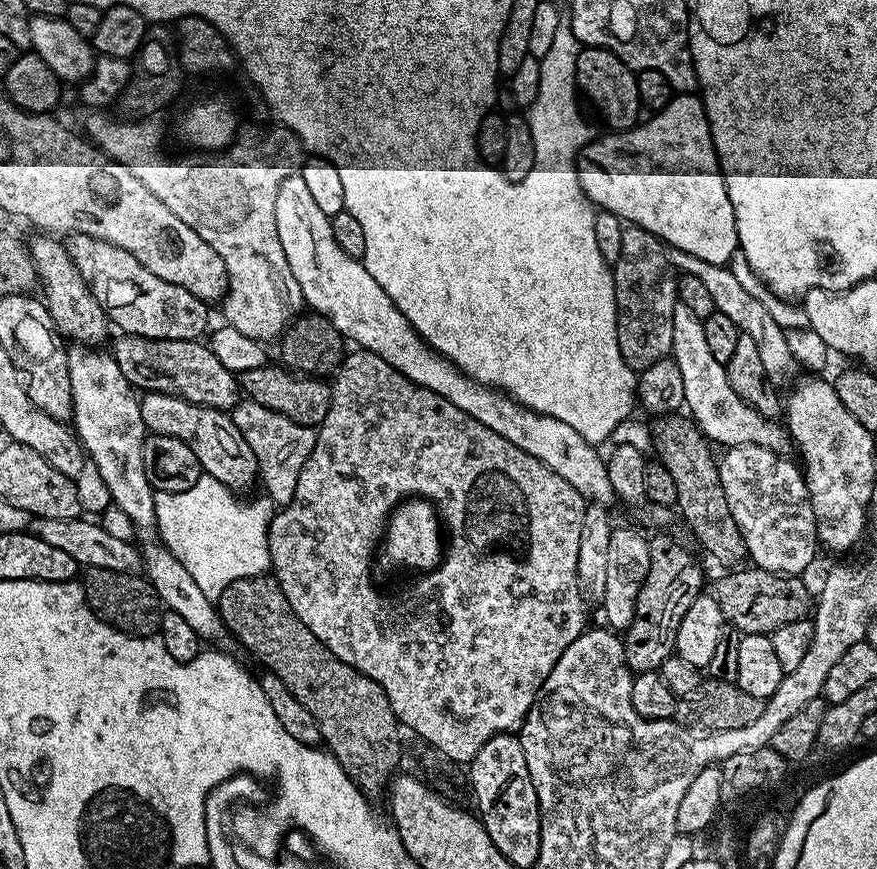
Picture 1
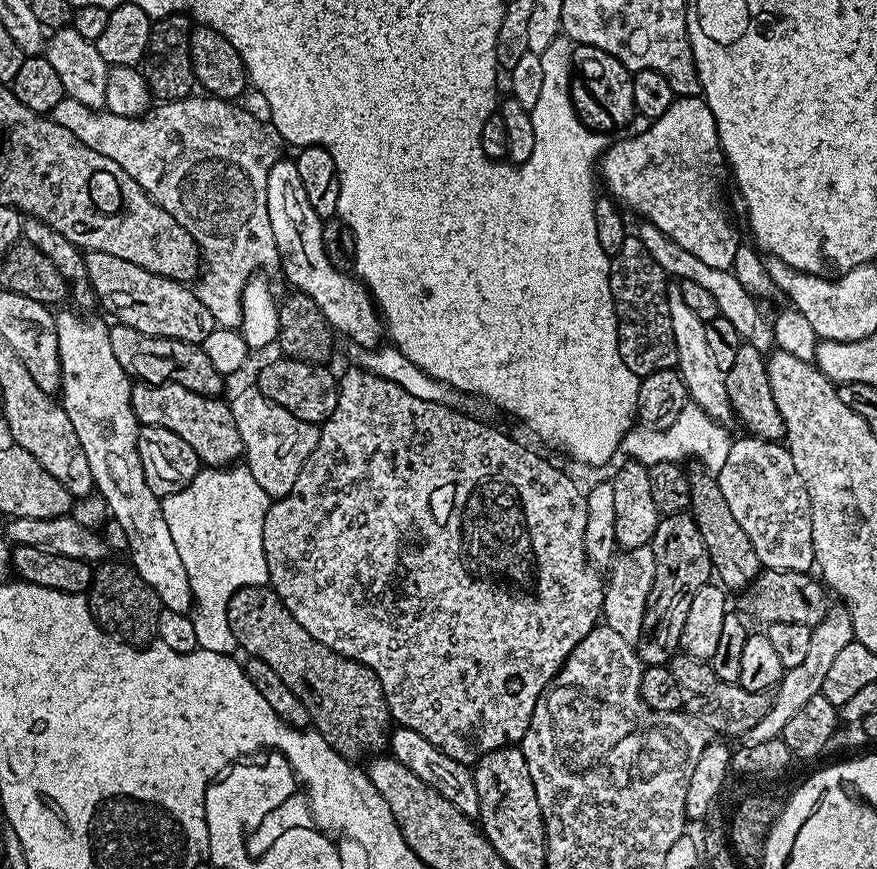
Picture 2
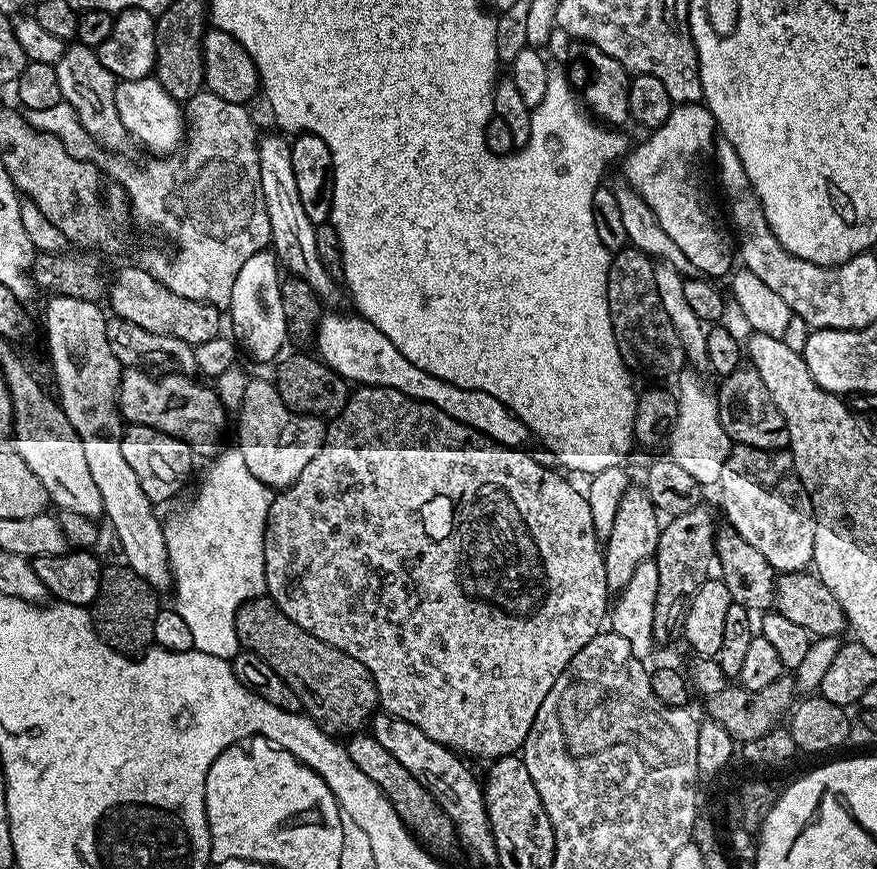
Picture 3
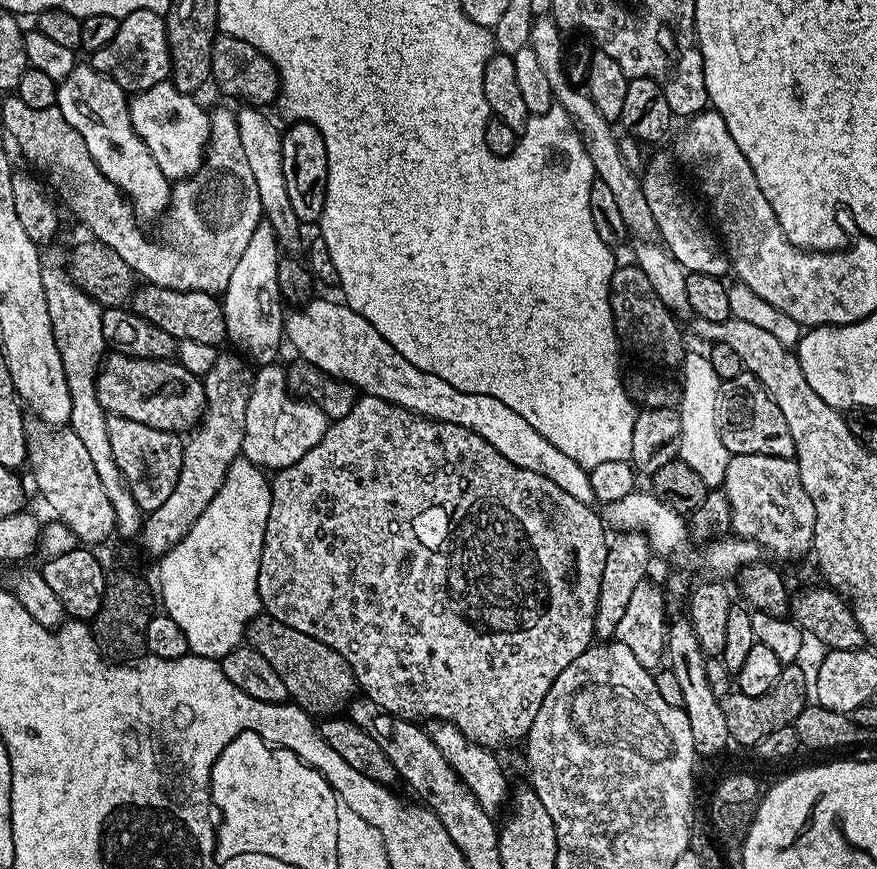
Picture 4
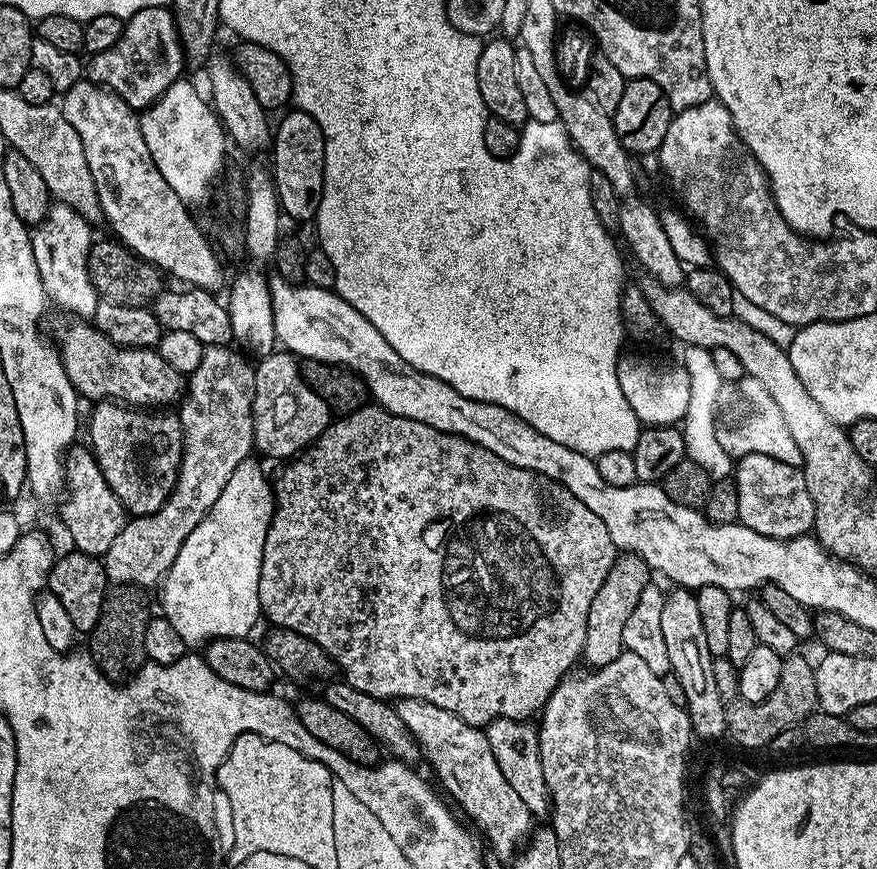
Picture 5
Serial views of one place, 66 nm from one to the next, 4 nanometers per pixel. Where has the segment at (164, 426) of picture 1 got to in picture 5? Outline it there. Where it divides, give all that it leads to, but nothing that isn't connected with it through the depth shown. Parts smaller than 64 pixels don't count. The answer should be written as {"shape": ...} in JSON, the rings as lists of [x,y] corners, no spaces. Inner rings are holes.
{"shape":[[[76,318],[68,323],[72,324],[60,332],[60,344],[58,340],[60,362],[66,370],[66,378],[70,378],[83,399],[85,396],[91,402],[115,402],[141,410],[164,410],[183,397],[185,377],[174,370],[156,348],[123,348],[110,342],[110,338],[91,322]]]}

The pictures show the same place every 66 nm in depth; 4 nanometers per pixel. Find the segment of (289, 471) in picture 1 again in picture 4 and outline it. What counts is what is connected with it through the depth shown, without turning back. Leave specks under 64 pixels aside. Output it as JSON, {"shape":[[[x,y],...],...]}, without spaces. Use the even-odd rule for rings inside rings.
{"shape":[[[273,362],[257,367],[252,378],[250,402],[246,406],[246,434],[243,459],[254,462],[265,470],[279,470],[296,464],[326,434],[329,419],[309,400],[298,400],[288,388],[288,378],[283,367]]]}

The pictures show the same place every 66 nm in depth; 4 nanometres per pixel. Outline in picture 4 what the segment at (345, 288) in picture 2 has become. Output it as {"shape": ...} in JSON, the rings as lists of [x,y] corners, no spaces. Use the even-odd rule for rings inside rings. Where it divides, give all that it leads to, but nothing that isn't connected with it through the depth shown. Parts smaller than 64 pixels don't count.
{"shape":[[[251,106],[241,107],[236,112],[238,134],[242,134],[242,150],[246,150],[246,158],[250,161],[250,170],[254,173],[254,182],[258,182],[258,194],[264,207],[267,223],[276,231],[276,238],[285,249],[292,250],[300,240],[302,225],[290,206],[290,194],[286,190],[286,182],[282,174],[282,132],[275,128],[264,117],[265,113]]]}

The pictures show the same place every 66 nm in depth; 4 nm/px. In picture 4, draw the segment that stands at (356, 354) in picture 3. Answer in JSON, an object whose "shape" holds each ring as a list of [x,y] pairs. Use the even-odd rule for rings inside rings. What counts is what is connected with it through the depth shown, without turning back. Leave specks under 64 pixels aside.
{"shape":[[[313,298],[299,310],[292,310],[296,312],[287,313],[284,335],[287,343],[292,343],[299,359],[345,380],[365,396],[377,396],[425,416],[427,420],[466,426],[466,430],[474,430],[474,434],[486,438],[486,442],[490,442],[502,458],[514,462],[514,466],[522,466],[522,470],[534,470],[534,474],[550,478],[554,486],[562,486],[562,490],[578,498],[578,502],[592,504],[596,500],[590,486],[589,469],[562,454],[558,446],[546,442],[546,438],[542,438],[542,434],[538,434],[522,414],[510,410],[510,406],[498,402],[498,398],[490,398],[490,394],[466,394],[462,390],[454,390],[450,382],[442,382],[438,374],[418,370],[418,366],[414,366],[414,362],[406,362],[406,358],[402,358],[402,354],[398,354],[398,350],[394,350],[394,346],[390,346],[390,342],[386,342],[386,338],[382,338],[366,318],[362,318],[362,314],[337,300]]]}

